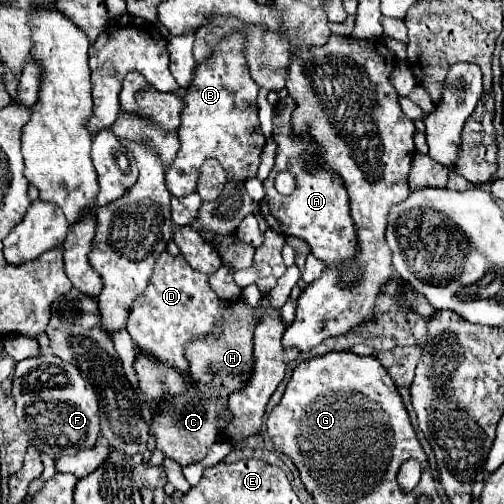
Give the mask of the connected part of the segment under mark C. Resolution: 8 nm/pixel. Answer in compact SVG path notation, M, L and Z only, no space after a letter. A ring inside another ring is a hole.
M195 388L193 392L181 394L181 398L167 398L167 402L159 406L159 416L155 416L151 424L157 436L157 448L163 450L167 458L173 458L181 466L201 462L207 454L207 448L213 442L217 442L215 426L217 426L217 416L221 414L221 406L223 406L221 398L207 400L199 396Z

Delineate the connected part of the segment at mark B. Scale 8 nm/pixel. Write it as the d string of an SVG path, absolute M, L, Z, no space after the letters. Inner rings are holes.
M235 32L223 38L219 46L213 50L213 54L195 68L193 82L189 82L187 90L181 94L183 110L181 110L181 126L177 130L181 148L165 176L165 184L173 196L187 196L195 192L199 168L211 157L221 163L228 180L244 183L245 180L257 176L265 136L261 132L257 116L259 86L253 82L249 74L243 48L245 48L243 34ZM233 140L241 140L241 146Z

